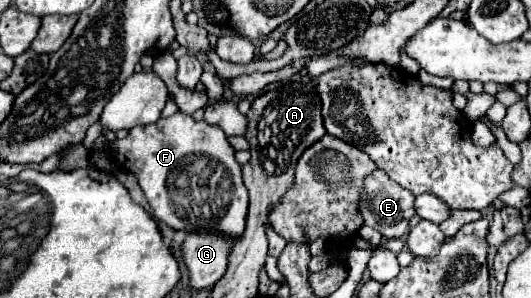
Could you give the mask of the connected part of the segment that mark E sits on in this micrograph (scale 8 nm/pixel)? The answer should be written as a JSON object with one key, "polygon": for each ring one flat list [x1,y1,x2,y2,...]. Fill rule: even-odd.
{"polygon":[[382,170,366,178,366,192,362,192,366,226,378,230,382,238,400,238,408,232,408,222,414,214,414,194,410,190,402,190]]}

